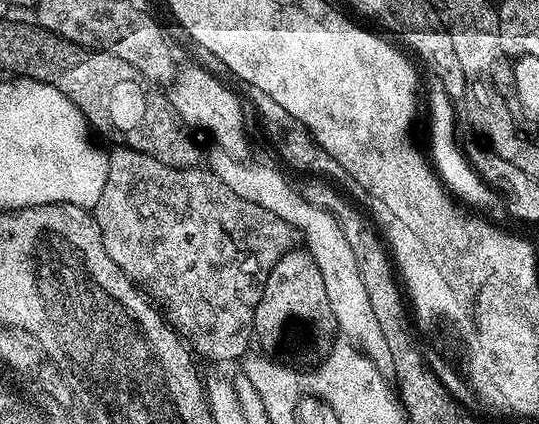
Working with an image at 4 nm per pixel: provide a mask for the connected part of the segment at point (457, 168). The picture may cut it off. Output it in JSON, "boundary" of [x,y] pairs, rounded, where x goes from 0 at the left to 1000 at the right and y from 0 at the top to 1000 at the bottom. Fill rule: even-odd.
{"boundary":[[[787,165],[779,175],[781,210],[788,231],[792,229],[792,248],[800,267],[796,281],[800,295],[796,300],[796,333],[801,340],[796,349],[796,366],[805,387],[805,401],[820,422],[827,448],[850,476],[855,476],[865,491],[892,505],[907,519],[907,524],[924,531],[937,531],[946,524],[948,509],[944,488],[937,479],[937,469],[915,441],[909,441],[892,413],[876,394],[868,377],[868,368],[853,356],[844,328],[844,243],[826,215],[818,184],[809,172]]]}

